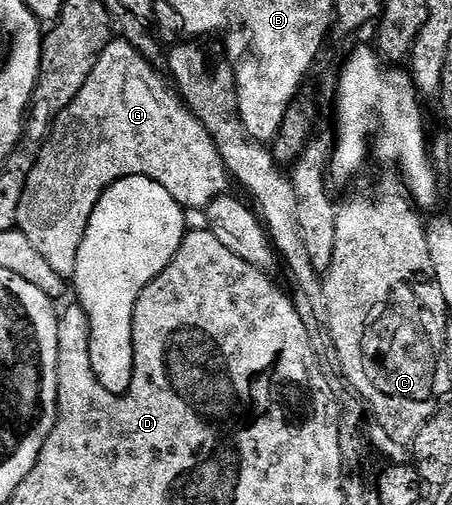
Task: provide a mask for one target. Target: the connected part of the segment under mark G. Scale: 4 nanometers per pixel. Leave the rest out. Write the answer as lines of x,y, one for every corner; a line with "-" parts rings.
110,41
109,45
105,47
105,51
102,52
101,59
95,64
95,68
91,72
87,84
83,84
79,96
75,96
75,100
71,100
69,107
54,120
53,129
49,131
49,136
45,139
45,143
42,144
39,156
31,168
31,176
27,176
27,184
23,188
23,196
19,196
16,229
23,236
27,236
27,240
31,240
35,252
39,252
39,256
43,256
43,260
60,278
66,280
72,279
77,257
79,256
79,244
85,235
85,229
89,223
91,212
95,208
95,204
99,204
99,200
103,196
105,189
111,184
115,184
119,180
130,178
131,176
150,178
159,183
163,188
167,188
167,192
171,192
173,199
189,212
192,212
192,210
197,210
197,212
204,211
205,207
210,206
215,198
220,198
226,193
225,185
230,185
231,179
225,169
223,160
219,156
219,152
215,148
211,136
202,128
201,121
195,115
190,114
188,109
172,93
169,95
161,87
160,80
153,75
152,68
145,62
148,61
137,51
136,45
132,41

